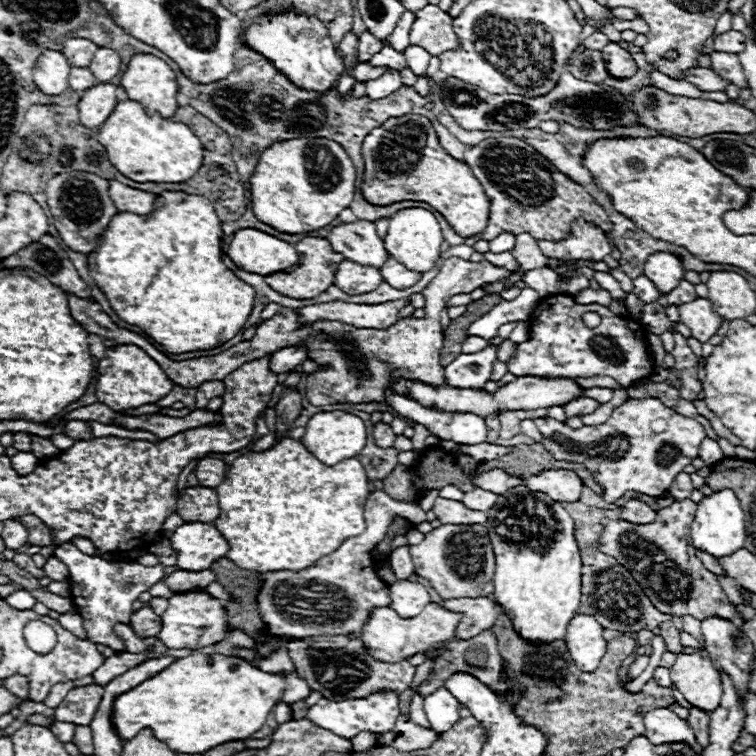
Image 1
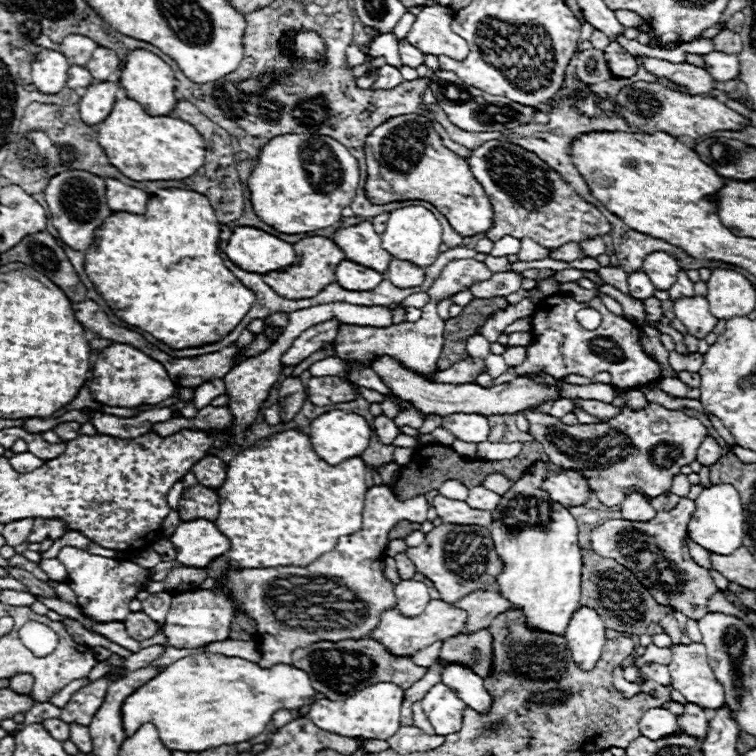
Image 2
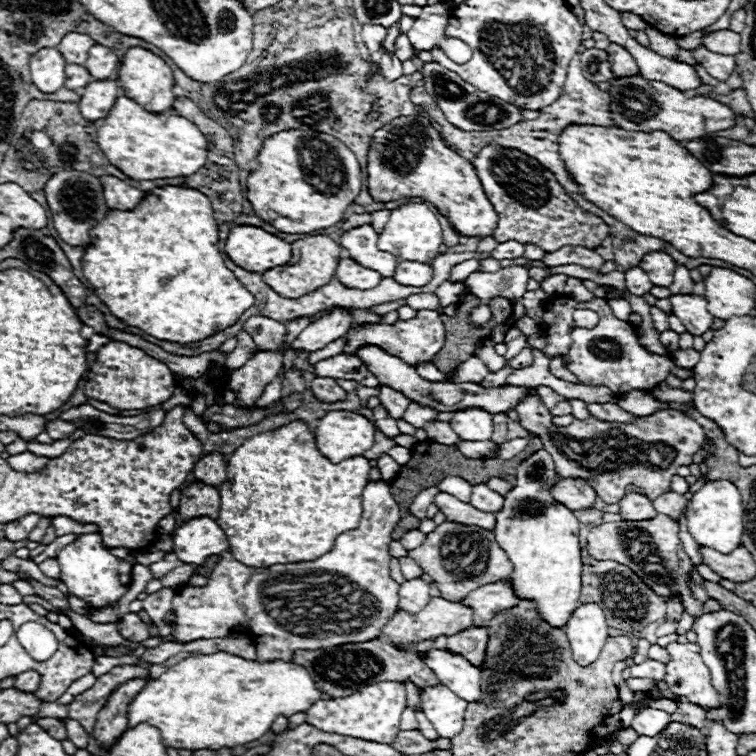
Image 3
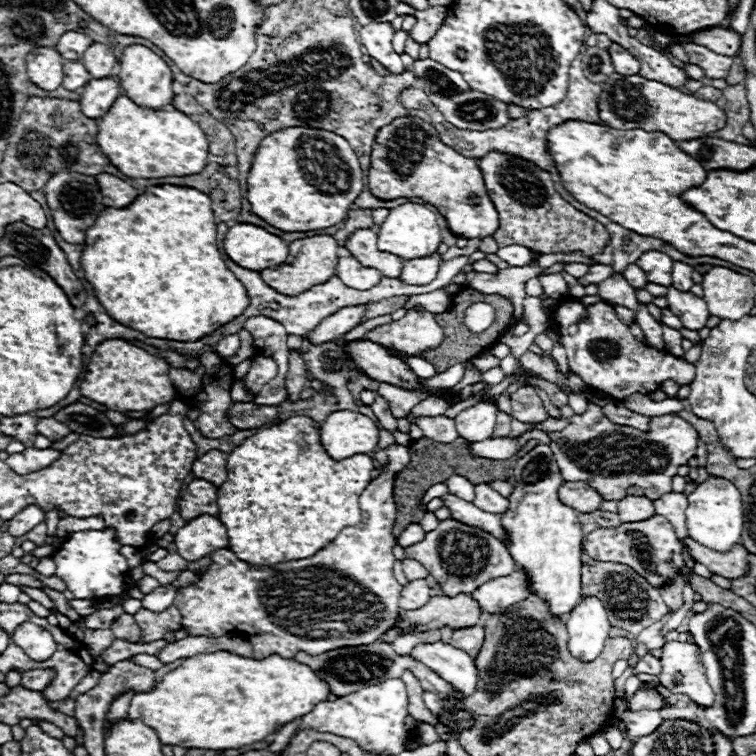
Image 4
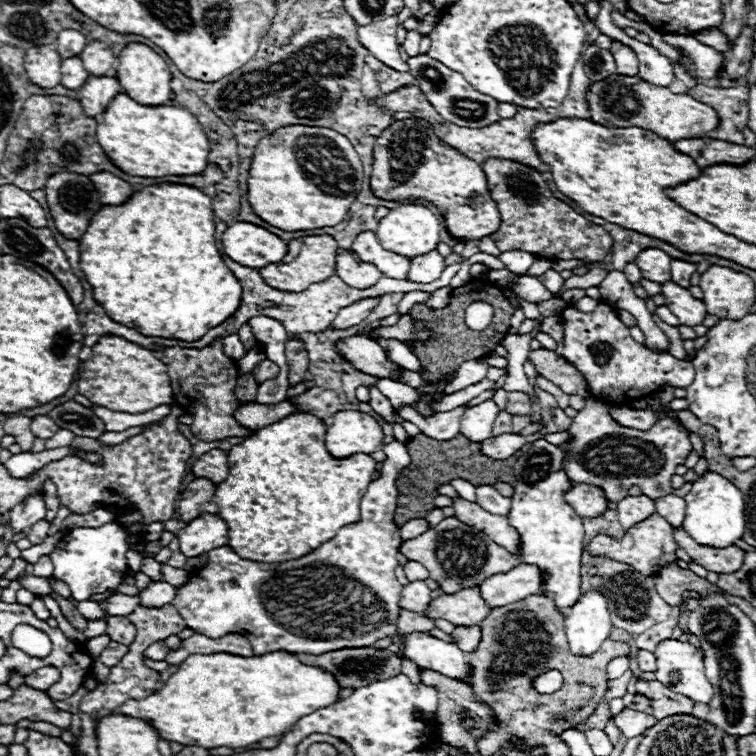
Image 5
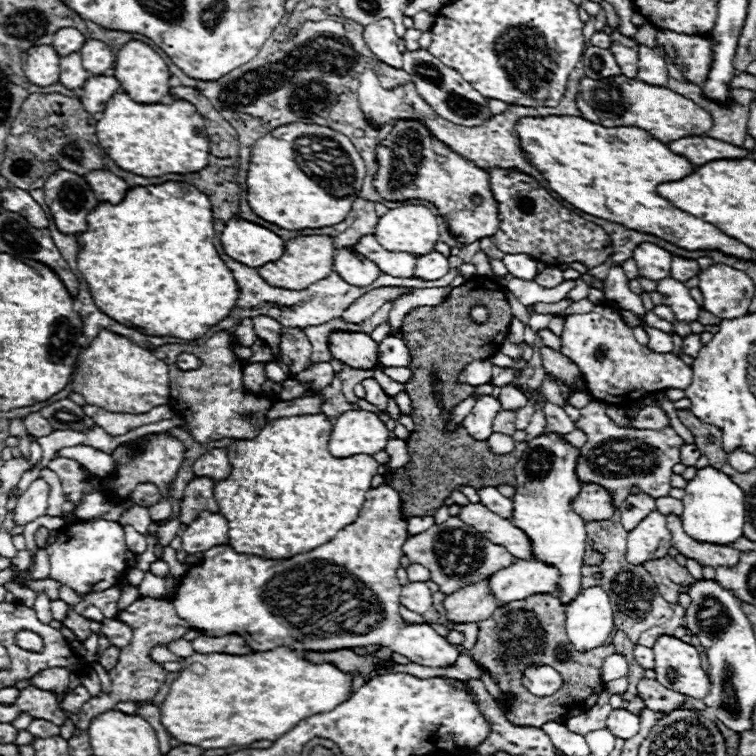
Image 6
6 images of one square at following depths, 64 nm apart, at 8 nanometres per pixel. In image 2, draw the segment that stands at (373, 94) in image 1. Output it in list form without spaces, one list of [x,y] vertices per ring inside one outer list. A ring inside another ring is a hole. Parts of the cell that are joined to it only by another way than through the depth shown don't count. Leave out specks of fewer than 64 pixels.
[[[380,66],[380,76],[374,82],[376,90],[390,90],[394,86],[398,86],[398,82],[402,82],[400,70],[394,66]]]

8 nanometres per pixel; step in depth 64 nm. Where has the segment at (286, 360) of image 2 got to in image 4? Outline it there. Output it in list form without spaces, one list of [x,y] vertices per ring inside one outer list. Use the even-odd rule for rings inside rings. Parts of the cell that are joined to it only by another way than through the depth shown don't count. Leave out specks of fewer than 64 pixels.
[[[348,306],[346,310],[338,310],[338,314],[332,314],[330,318],[324,318],[308,336],[308,340],[314,346],[322,346],[352,328],[356,328],[362,322],[362,316],[366,312],[366,306]]]

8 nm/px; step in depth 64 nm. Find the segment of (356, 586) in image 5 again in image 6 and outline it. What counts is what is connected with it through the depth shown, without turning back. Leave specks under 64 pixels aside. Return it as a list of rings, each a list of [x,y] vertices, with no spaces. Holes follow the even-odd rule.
[[[398,438],[390,440],[390,442],[386,444],[386,448],[384,448],[384,450],[386,450],[390,456],[390,461],[385,465],[385,477],[405,466],[410,461],[407,444],[404,440],[398,440]],[[385,479],[378,488],[370,488],[366,492],[358,522],[342,528],[330,542],[310,552],[298,554],[288,560],[262,560],[238,554],[228,544],[206,550],[204,562],[190,568],[182,578],[172,604],[176,608],[176,614],[192,628],[198,628],[204,634],[214,637],[244,634],[254,652],[268,652],[278,646],[286,646],[292,650],[328,652],[340,648],[364,648],[370,644],[382,644],[420,666],[448,668],[460,656],[458,648],[448,644],[426,624],[406,626],[398,614],[402,586],[398,584],[396,570],[400,568],[400,558],[404,556],[402,546],[406,540],[406,520],[400,516],[400,494]]]

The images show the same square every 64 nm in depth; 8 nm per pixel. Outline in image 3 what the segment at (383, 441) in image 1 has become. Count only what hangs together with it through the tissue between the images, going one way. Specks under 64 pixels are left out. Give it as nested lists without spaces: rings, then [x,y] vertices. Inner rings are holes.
[[[380,406],[374,410],[374,422],[378,426],[378,430],[386,436],[386,438],[396,438],[400,432],[398,432],[398,426],[396,426],[396,420],[392,416],[388,416],[388,412]]]

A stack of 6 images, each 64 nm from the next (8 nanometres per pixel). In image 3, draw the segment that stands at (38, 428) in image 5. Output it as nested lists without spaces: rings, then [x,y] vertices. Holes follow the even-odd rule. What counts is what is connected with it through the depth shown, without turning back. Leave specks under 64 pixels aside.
[[[52,420],[46,424],[44,428],[54,440],[64,440],[64,438],[70,438],[76,430],[76,426],[72,422],[64,422],[64,420]]]

